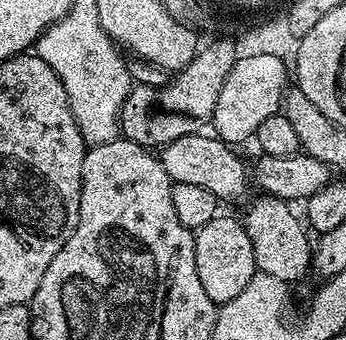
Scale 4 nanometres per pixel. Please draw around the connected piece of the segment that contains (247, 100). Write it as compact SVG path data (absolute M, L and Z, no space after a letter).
M271 55L245 57L237 59L231 69L217 99L210 126L214 134L230 145L238 145L254 138L258 127L267 119L280 112L287 81L288 66Z

